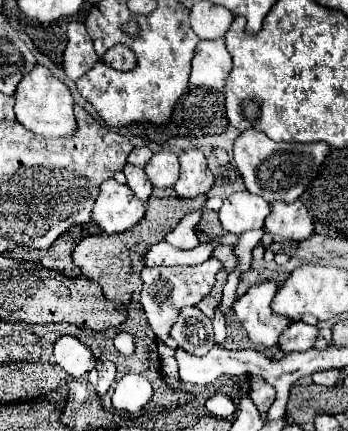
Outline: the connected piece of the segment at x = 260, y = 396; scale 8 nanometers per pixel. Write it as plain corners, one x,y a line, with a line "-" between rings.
252,378
250,398
260,412
268,412
268,408
274,402
274,388
264,378

